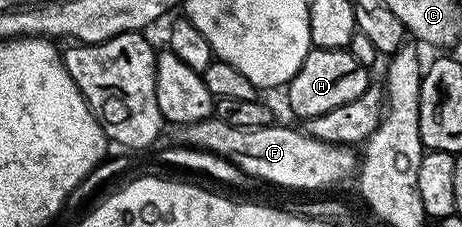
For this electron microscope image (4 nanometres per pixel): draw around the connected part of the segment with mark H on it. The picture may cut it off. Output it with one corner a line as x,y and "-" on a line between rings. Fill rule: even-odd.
314,48
306,54
298,74
286,85
288,108
301,121
326,114
326,110
335,110
337,106
346,106
354,102
370,87
369,69
354,54
342,48

